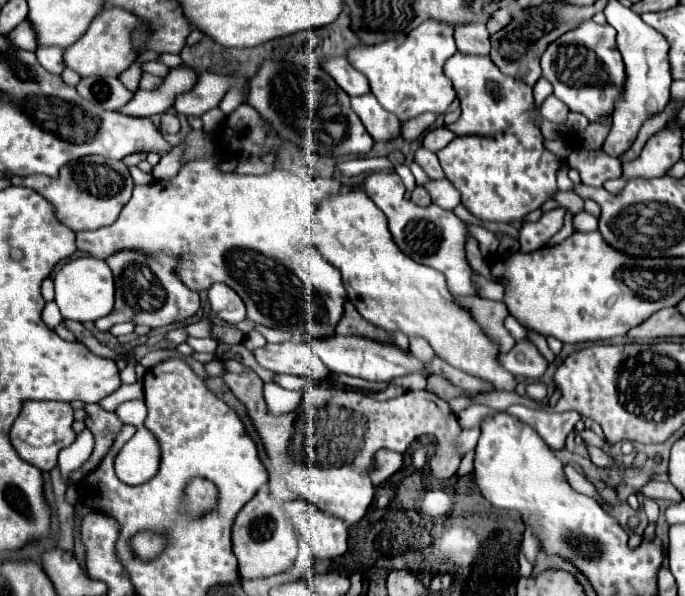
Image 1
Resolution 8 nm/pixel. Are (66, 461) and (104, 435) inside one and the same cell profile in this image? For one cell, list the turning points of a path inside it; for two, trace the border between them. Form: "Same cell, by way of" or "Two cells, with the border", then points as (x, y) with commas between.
Two cells, with the border (69, 484), (70, 473), (80, 469), (90, 458), (94, 450), (95, 439), (92, 432), (87, 428)

